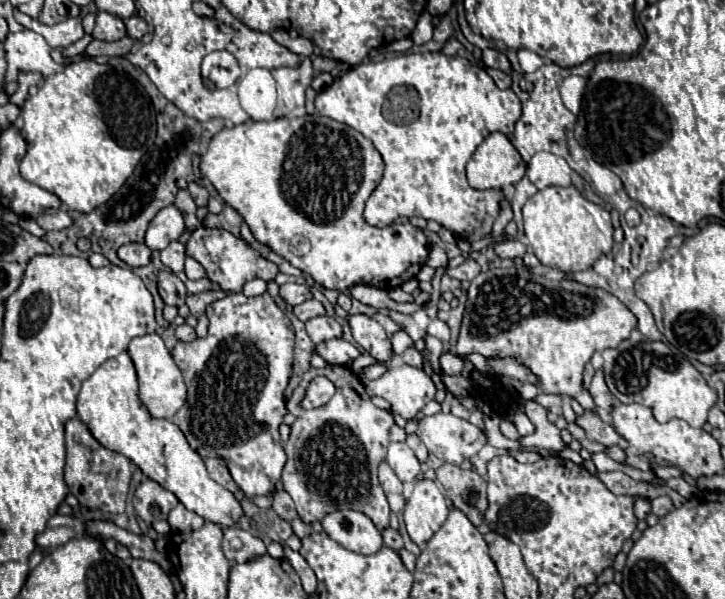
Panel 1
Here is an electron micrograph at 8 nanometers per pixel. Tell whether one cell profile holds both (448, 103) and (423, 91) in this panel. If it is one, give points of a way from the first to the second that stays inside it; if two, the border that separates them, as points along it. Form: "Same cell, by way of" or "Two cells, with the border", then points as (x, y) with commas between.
Same cell, by way of (430, 104)

